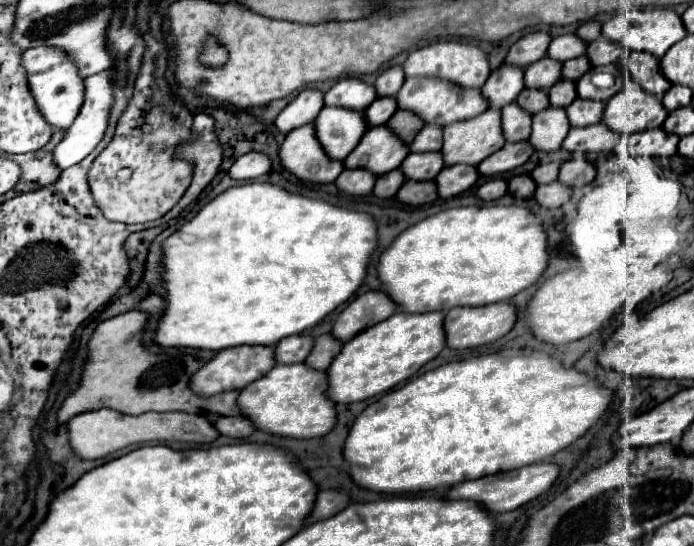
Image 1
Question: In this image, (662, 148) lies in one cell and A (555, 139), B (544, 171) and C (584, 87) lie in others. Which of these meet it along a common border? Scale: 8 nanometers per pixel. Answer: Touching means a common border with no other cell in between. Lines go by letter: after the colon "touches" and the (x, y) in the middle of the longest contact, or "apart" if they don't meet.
A: apart
B: apart
C: apart

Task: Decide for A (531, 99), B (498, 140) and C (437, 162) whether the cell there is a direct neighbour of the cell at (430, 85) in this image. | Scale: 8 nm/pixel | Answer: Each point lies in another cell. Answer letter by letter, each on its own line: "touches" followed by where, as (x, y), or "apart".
A: apart
B: touches (466, 119)
C: apart

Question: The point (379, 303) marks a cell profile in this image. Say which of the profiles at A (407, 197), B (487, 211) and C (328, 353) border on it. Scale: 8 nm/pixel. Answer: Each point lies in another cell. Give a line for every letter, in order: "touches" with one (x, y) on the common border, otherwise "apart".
A: apart
B: touches (391, 298)
C: touches (337, 337)

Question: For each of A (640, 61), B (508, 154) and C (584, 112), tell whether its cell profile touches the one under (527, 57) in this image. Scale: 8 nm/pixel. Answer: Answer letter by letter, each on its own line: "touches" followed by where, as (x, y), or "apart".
A: apart
B: apart
C: apart

